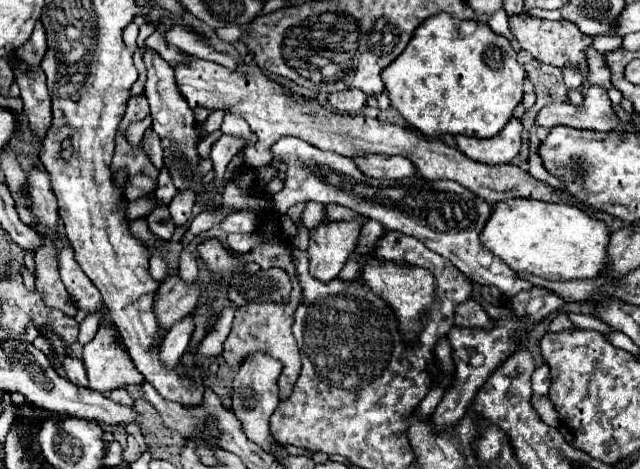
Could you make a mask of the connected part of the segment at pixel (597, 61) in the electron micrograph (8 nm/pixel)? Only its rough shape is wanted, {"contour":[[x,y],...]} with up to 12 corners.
{"contour":[[594,48],[586,52],[588,82],[602,86],[612,104],[624,96],[614,90],[604,56]]}

